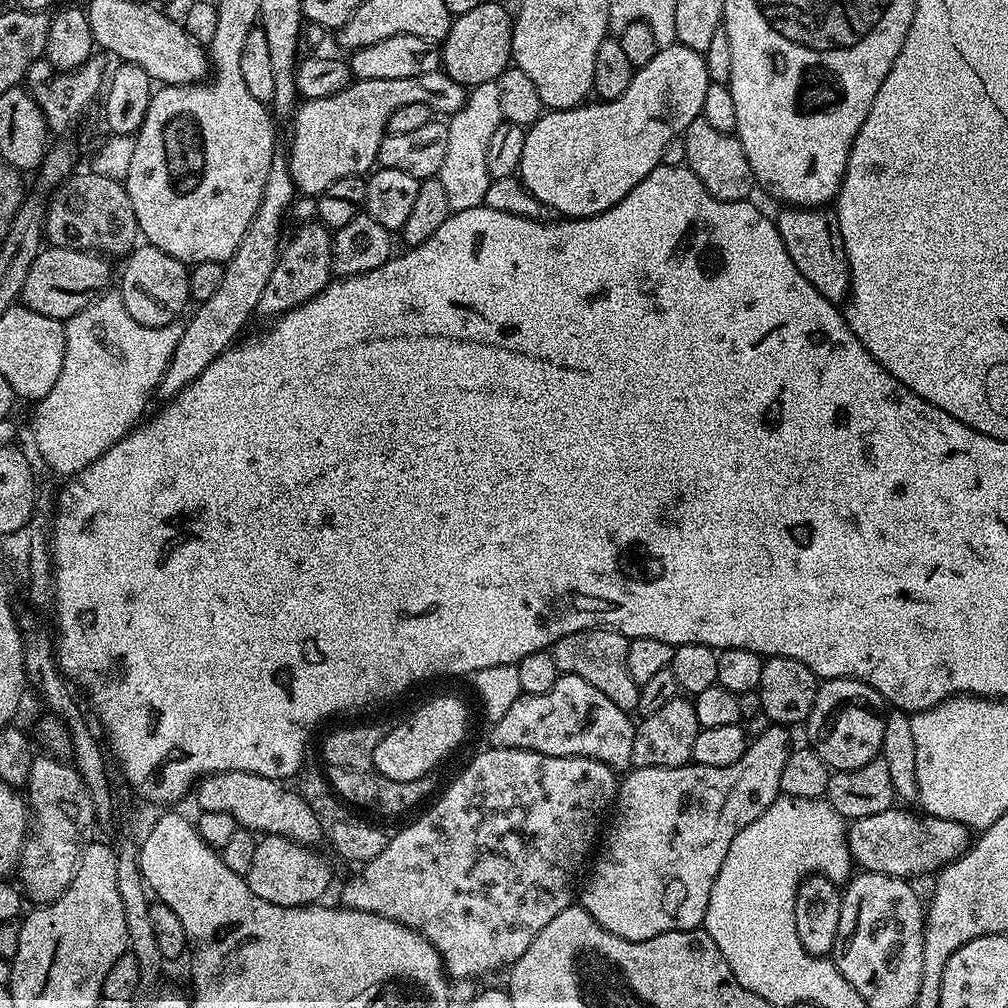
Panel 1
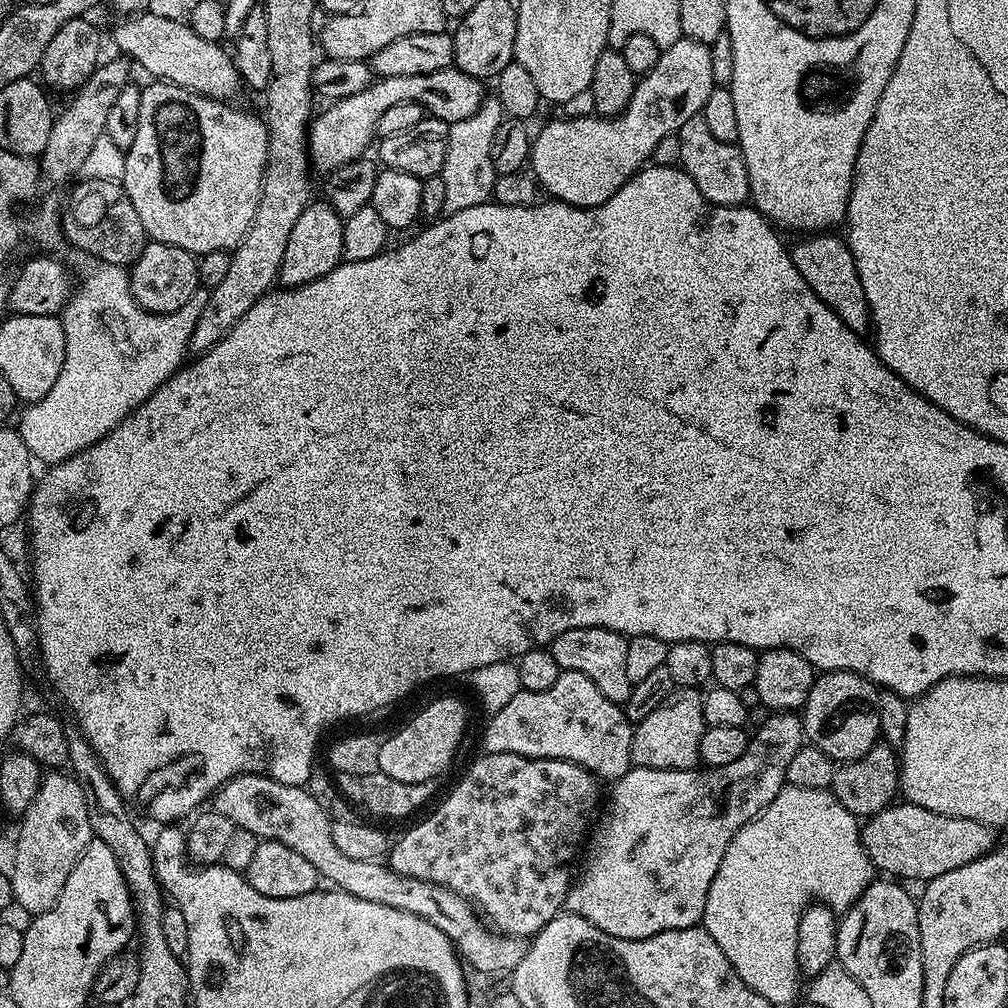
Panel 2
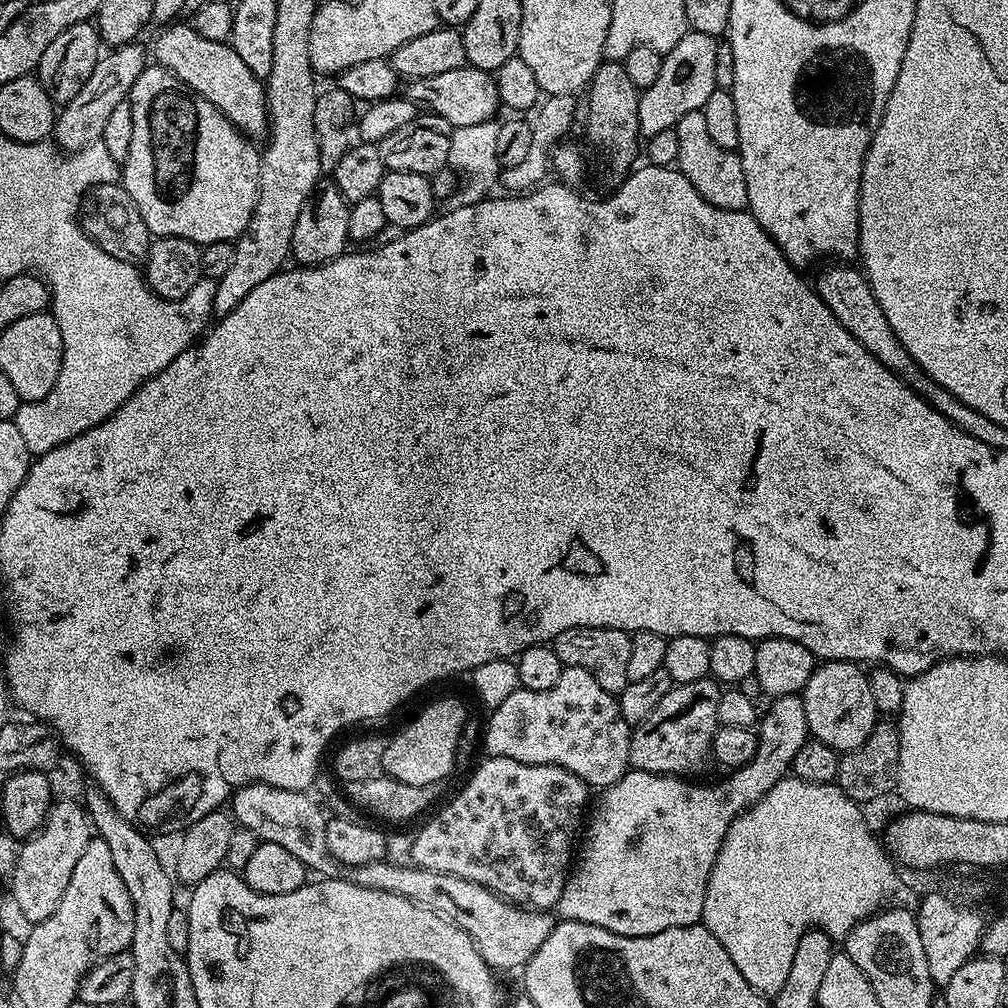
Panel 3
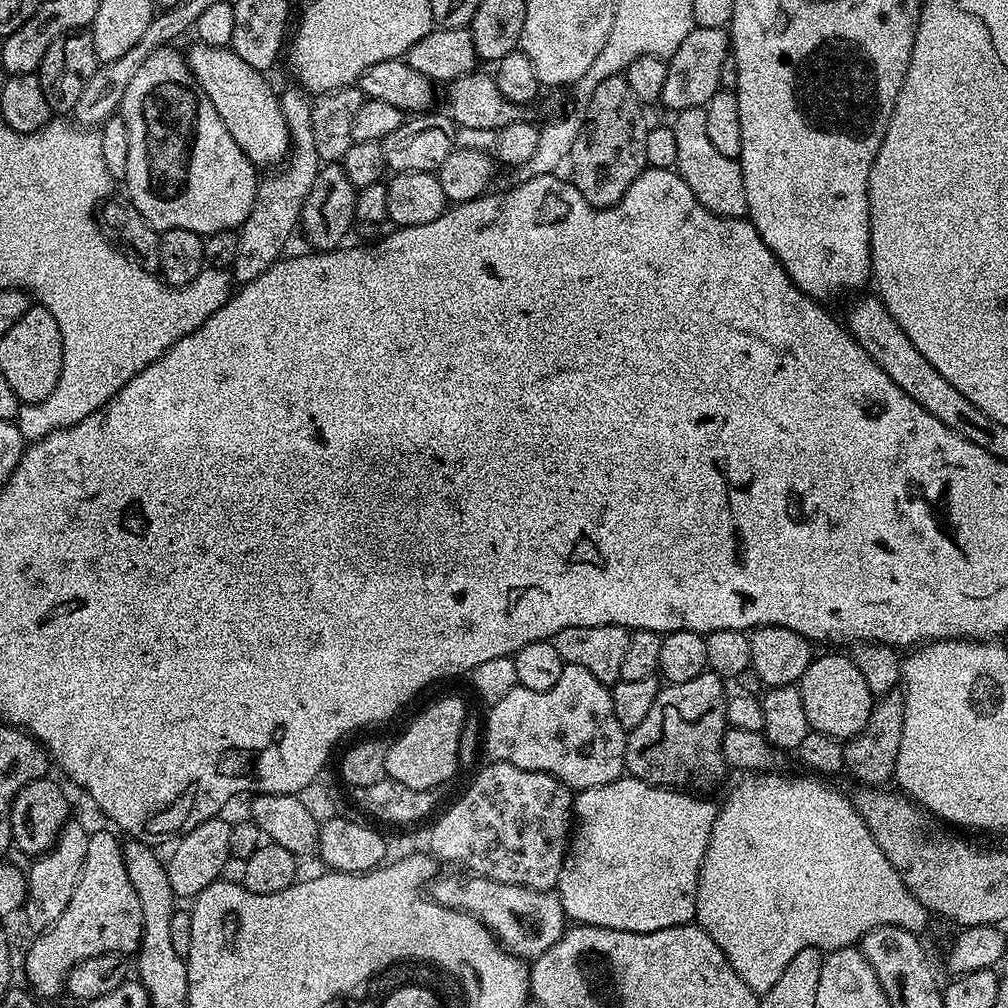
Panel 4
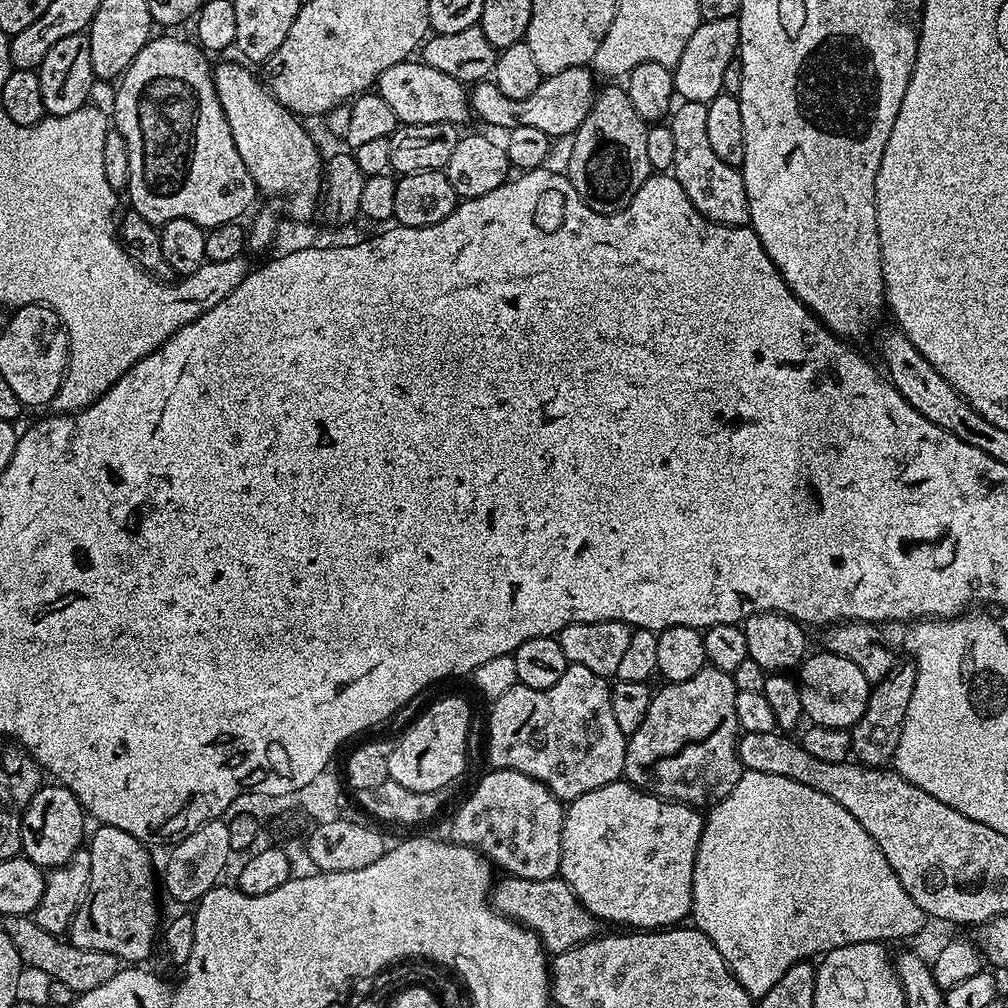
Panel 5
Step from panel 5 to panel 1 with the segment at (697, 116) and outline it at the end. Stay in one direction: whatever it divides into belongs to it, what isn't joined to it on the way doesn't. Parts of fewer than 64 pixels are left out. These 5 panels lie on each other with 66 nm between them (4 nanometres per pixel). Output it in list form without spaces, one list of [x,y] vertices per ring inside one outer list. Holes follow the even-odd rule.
[[[702,118],[690,122],[682,134],[684,140],[683,163],[702,182],[702,186],[719,200],[747,200],[753,194],[754,181],[750,170],[750,158],[742,150],[742,142],[731,132],[714,130],[710,122]]]

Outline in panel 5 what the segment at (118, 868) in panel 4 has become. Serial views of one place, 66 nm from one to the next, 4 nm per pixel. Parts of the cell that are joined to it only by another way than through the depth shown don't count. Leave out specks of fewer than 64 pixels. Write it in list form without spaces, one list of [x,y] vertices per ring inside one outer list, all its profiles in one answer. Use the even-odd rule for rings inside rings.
[[[100,824],[97,829],[86,844],[90,854],[88,895],[72,920],[70,943],[79,948],[106,950],[106,954],[114,954],[121,962],[144,962],[152,952],[152,943],[155,940],[157,943],[158,929],[162,924],[160,908],[156,905],[158,880],[152,877],[152,856],[144,849],[147,848],[145,841],[126,834],[126,830],[118,830],[109,824]]]

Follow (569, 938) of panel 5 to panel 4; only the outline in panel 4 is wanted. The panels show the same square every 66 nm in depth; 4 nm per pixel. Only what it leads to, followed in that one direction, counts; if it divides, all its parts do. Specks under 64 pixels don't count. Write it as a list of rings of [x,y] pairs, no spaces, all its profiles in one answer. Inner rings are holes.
[[[468,874],[465,877],[463,880],[460,876],[437,875],[427,885],[427,895],[444,908],[469,912],[475,920],[481,920],[513,956],[521,958],[541,956],[546,950],[550,950],[550,946],[554,946],[554,942],[564,937],[566,915],[559,895],[555,891],[534,890],[475,874]]]

